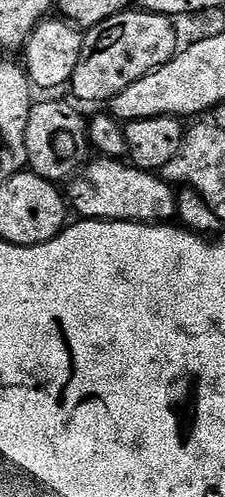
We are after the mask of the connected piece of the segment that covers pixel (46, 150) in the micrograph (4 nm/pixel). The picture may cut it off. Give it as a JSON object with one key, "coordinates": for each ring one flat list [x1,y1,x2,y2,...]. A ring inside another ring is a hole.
{"coordinates":[[36,102,29,113,29,125,25,129,25,149,27,165,36,175,52,181,70,180,79,174,88,162,89,123,78,111,78,106,70,107,67,103]]}

